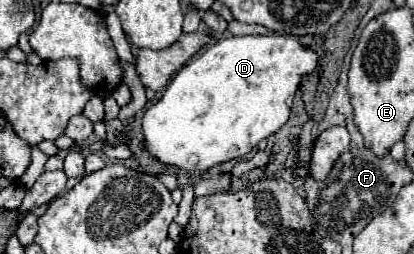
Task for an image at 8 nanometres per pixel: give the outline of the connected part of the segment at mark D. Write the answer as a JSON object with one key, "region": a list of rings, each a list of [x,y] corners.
{"region":[[[269,33],[269,35],[245,35],[245,37],[229,37],[229,39],[221,39],[213,45],[207,47],[205,53],[201,53],[199,57],[191,59],[175,77],[173,81],[169,83],[169,87],[165,89],[163,97],[153,103],[145,115],[143,115],[143,147],[149,155],[153,155],[159,163],[163,165],[173,165],[173,167],[179,167],[179,169],[185,169],[185,171],[207,171],[211,169],[213,165],[219,165],[219,163],[225,163],[225,161],[233,161],[233,159],[241,159],[245,157],[251,149],[257,147],[257,143],[261,139],[267,139],[269,135],[273,135],[275,131],[279,131],[285,121],[289,119],[289,109],[291,109],[291,101],[293,101],[293,95],[297,91],[297,87],[301,85],[303,77],[311,71],[315,71],[317,67],[317,55],[303,47],[295,37],[287,37],[287,35],[275,35],[275,33]]]}

